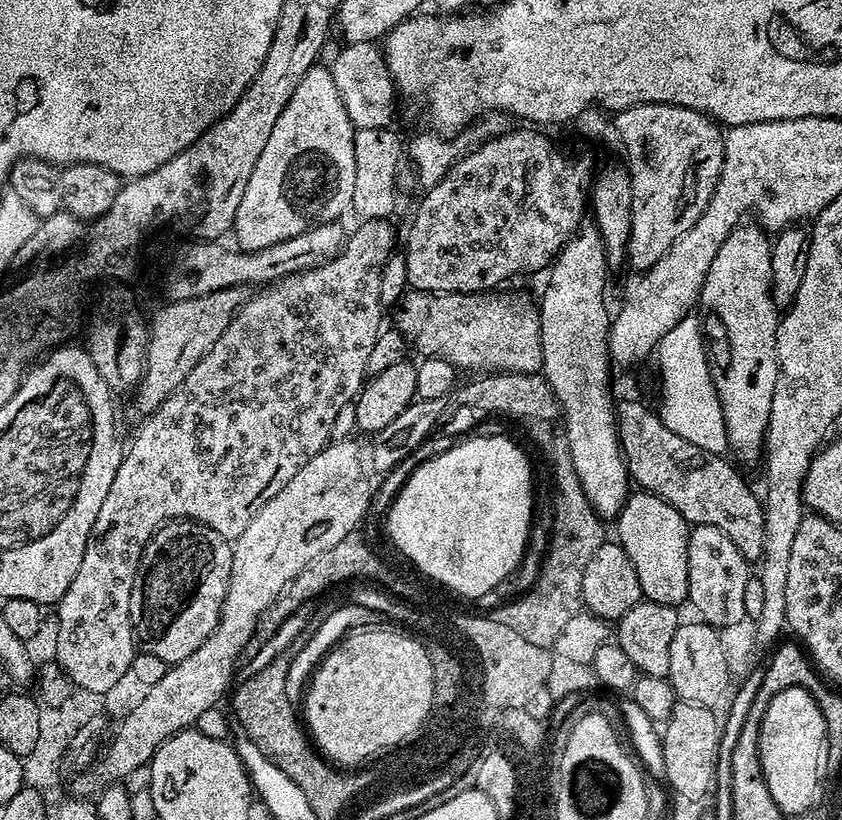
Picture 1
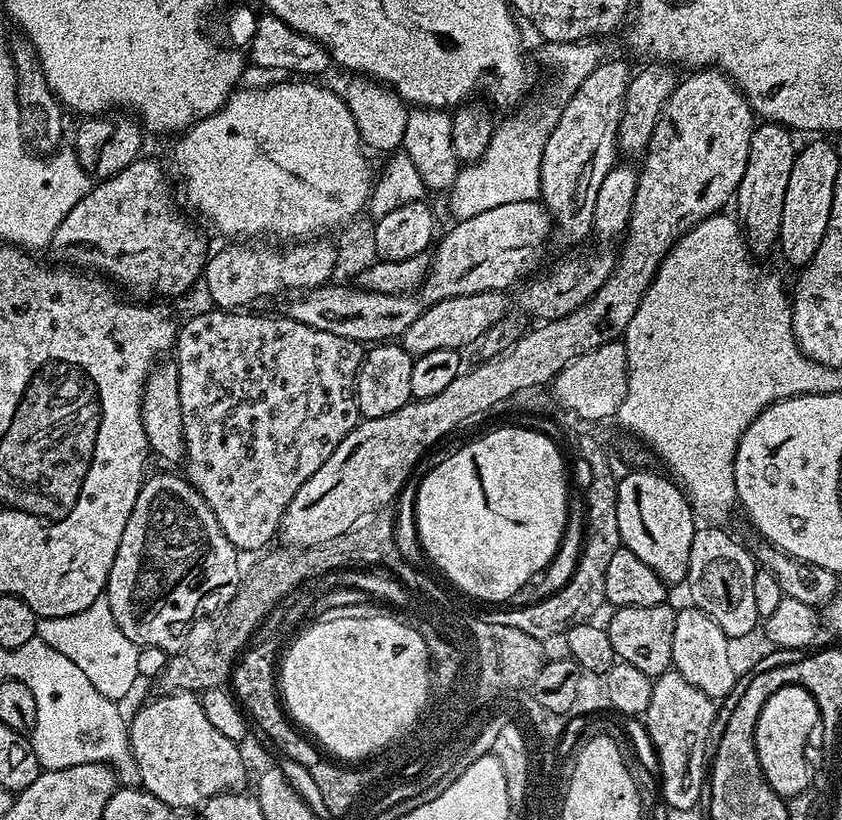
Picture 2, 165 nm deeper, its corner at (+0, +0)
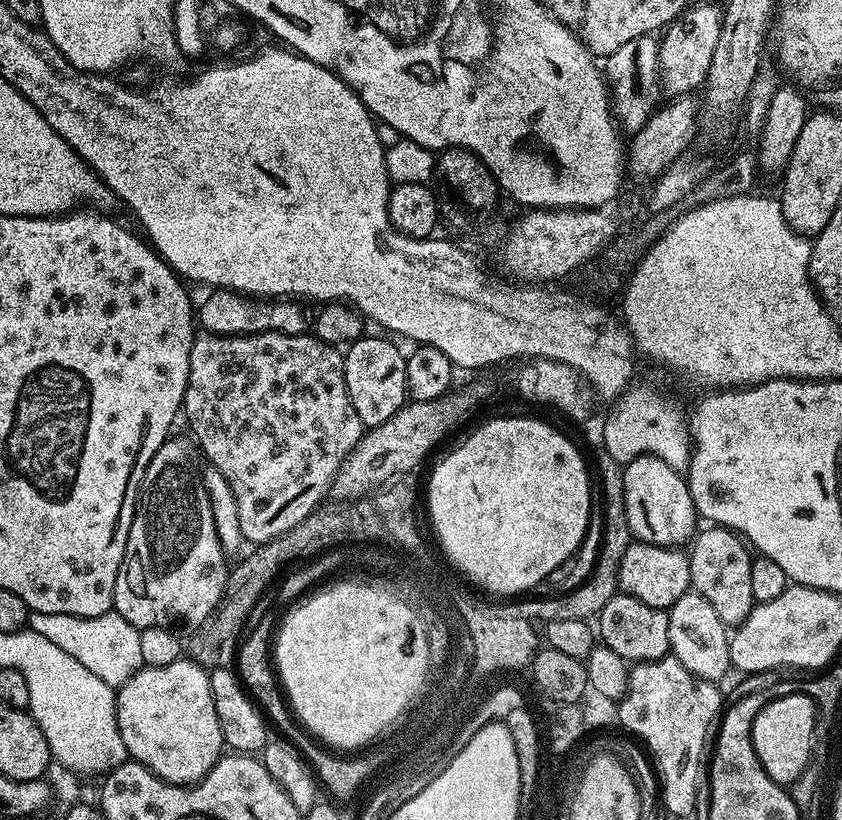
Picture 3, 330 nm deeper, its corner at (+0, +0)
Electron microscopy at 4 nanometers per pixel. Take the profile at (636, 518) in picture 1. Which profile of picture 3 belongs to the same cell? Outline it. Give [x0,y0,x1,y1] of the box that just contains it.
[622,456,698,548]

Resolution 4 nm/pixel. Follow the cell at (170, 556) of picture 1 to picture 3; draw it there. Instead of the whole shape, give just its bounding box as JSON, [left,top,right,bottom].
[113,435,230,630]

